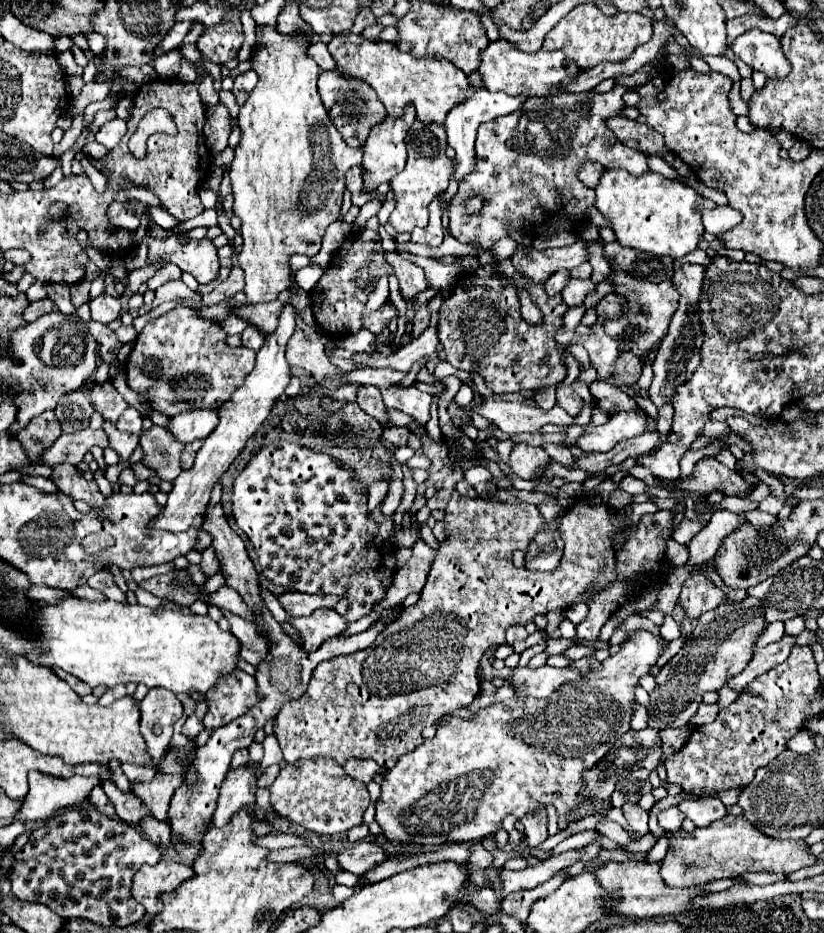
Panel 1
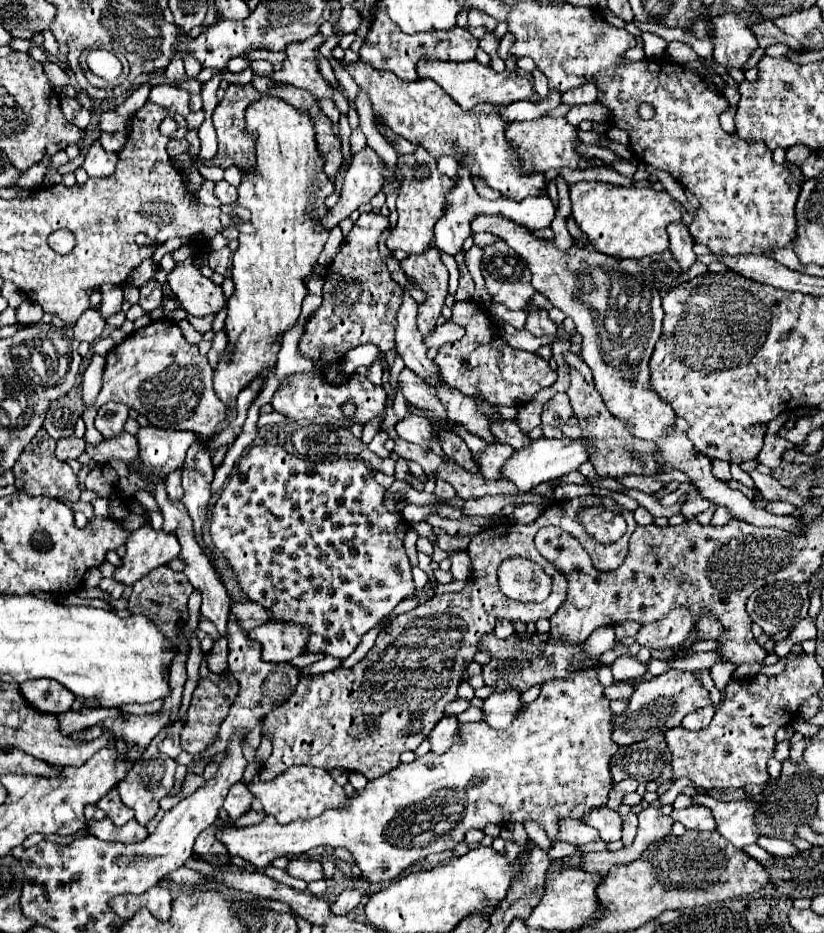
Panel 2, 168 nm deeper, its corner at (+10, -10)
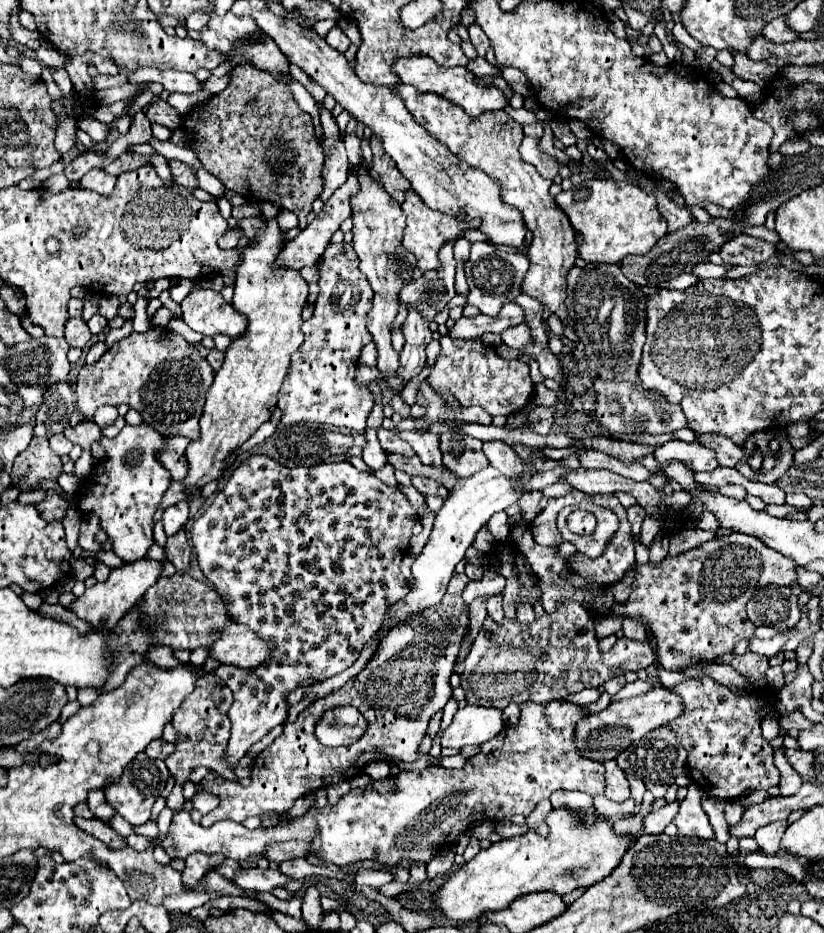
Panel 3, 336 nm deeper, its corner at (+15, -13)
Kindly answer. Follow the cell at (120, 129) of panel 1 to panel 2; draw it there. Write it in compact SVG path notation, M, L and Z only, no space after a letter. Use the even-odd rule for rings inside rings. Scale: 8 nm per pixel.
M94 141L94 145L86 151L86 161L84 161L84 169L90 177L110 177L116 169L118 163L118 155L116 153L106 153L98 141Z

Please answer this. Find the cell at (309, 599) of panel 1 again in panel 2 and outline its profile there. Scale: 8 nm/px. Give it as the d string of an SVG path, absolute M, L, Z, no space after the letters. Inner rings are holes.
M252 601L232 603L230 613L234 613L234 617L238 617L238 625L242 625L242 629L254 629L254 627L270 621L270 613L266 609L262 609L262 605L252 603Z

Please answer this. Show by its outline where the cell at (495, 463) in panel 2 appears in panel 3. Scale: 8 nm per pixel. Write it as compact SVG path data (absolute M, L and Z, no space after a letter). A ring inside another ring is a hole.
M445 432L441 438L443 464L453 470L459 478L467 478L477 474L479 470L489 466L487 456L483 454L483 442L461 432Z

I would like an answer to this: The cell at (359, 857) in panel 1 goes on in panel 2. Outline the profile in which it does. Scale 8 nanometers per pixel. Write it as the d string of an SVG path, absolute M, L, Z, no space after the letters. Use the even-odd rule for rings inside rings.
M292 859L290 865L286 867L286 873L290 877L302 879L306 883L318 881L318 879L322 879L322 863L314 861L314 859Z

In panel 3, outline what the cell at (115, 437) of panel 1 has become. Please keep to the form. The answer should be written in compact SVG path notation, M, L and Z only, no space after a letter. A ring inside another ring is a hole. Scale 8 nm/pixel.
M153 326L147 332L131 332L121 342L113 344L93 366L83 366L77 376L75 394L77 394L77 410L85 416L85 420L91 420L95 410L99 406L119 406L127 404L129 408L137 410L145 424L151 424L157 432L163 436L187 436L191 440L199 438L199 418L205 404L205 392L213 382L213 368L207 364L207 360L197 352L197 348L189 342L185 342L183 336Z

